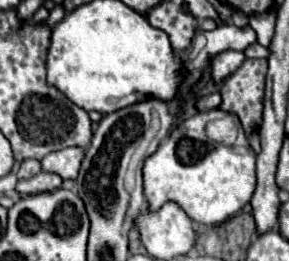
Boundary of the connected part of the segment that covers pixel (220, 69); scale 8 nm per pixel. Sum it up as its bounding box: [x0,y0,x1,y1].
[212,50,244,82]

